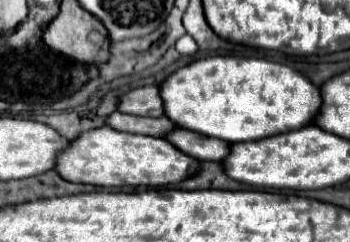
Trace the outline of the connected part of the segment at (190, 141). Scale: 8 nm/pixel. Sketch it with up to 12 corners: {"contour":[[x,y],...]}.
{"contour":[[187,129],[163,137],[199,161],[221,161],[229,143]]}

